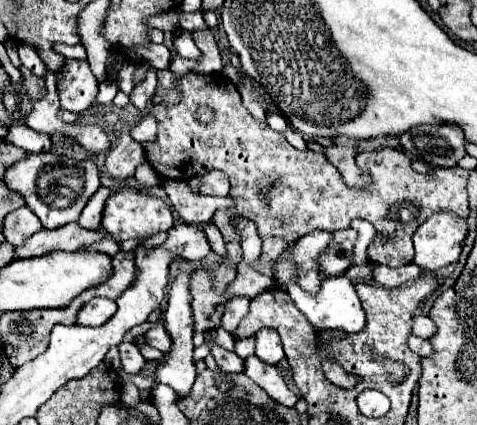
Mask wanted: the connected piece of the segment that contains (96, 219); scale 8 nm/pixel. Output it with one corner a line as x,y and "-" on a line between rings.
102,186
90,200
88,200
88,204
86,204
86,208
82,210
81,215
78,219
78,223
87,230
97,230
98,226
100,226
100,222
102,222
102,210
104,210
104,204
106,204
106,200
110,198
108,194
110,194
112,190
110,188
106,188
106,186

